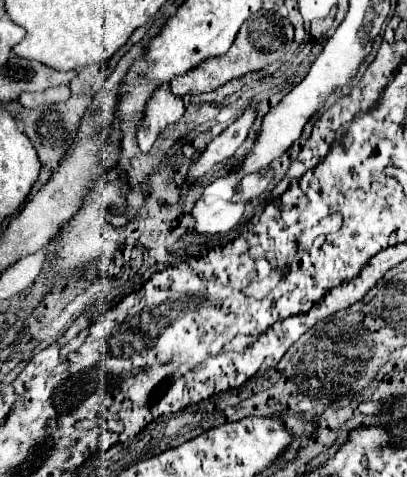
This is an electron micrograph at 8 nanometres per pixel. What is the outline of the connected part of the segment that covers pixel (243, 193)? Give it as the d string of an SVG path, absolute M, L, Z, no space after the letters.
M268 174L266 178L252 178L252 176L244 178L244 182L240 182L240 198L244 198L244 200L258 198L266 190L270 178L272 178L272 174Z

